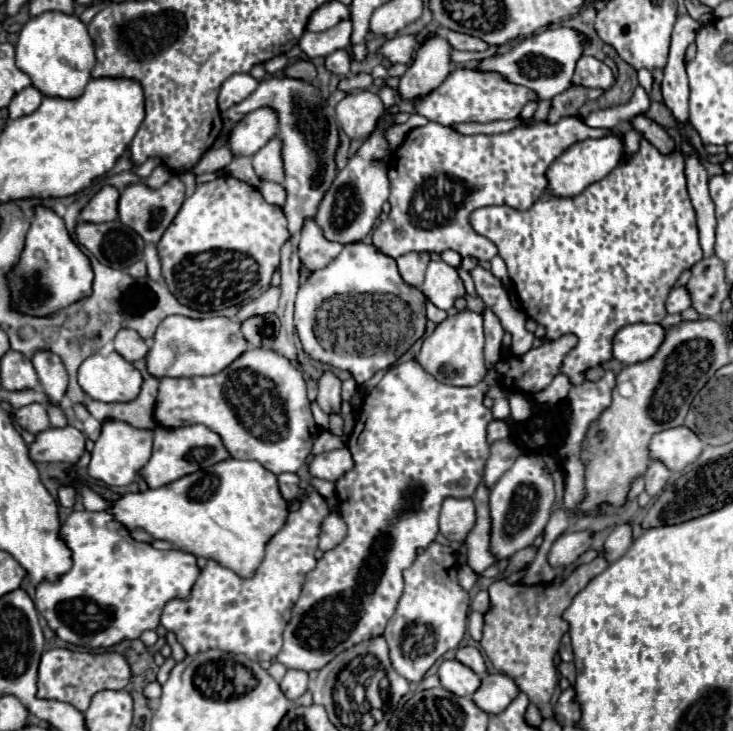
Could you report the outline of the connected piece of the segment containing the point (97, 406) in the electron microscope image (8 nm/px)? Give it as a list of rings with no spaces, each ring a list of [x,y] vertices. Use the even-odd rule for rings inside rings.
[[[148,378],[142,384],[142,392],[136,400],[126,404],[106,404],[92,398],[86,398],[86,408],[90,414],[104,422],[104,420],[122,420],[132,424],[134,428],[148,428],[152,430],[154,424],[154,402],[158,394],[158,378]]]

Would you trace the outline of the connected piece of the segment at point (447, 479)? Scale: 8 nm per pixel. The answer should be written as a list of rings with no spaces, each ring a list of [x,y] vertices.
[[[486,308],[484,312],[484,334],[486,334],[486,346],[484,346],[484,356],[486,356],[486,376],[482,380],[482,384],[476,384],[472,388],[456,388],[456,386],[446,386],[438,380],[434,380],[424,368],[418,366],[418,362],[414,360],[408,360],[408,362],[402,362],[402,364],[396,364],[392,366],[384,378],[378,382],[378,386],[366,394],[366,400],[364,400],[364,406],[362,406],[362,412],[360,412],[360,422],[362,426],[358,428],[364,428],[360,432],[352,432],[352,436],[348,438],[348,448],[352,452],[352,458],[356,462],[356,466],[346,472],[338,482],[336,482],[336,494],[338,494],[338,500],[340,500],[340,514],[344,518],[344,522],[348,524],[348,534],[346,538],[334,546],[330,552],[324,552],[322,558],[316,562],[316,568],[312,572],[306,574],[306,580],[304,580],[304,586],[302,586],[302,592],[300,592],[300,598],[298,602],[294,604],[292,608],[292,618],[284,630],[284,646],[282,650],[278,652],[276,660],[282,662],[286,668],[292,668],[292,670],[304,670],[304,672],[310,672],[310,670],[320,670],[324,668],[334,656],[338,656],[338,652],[344,652],[346,648],[352,648],[354,644],[358,642],[364,642],[364,640],[370,640],[370,638],[376,638],[384,632],[390,616],[394,614],[394,608],[402,596],[402,588],[404,588],[404,580],[402,580],[402,572],[416,560],[416,554],[418,554],[418,548],[426,548],[430,542],[434,542],[436,534],[438,534],[438,514],[440,514],[440,506],[446,498],[468,498],[474,494],[476,486],[480,484],[482,480],[482,472],[484,472],[484,464],[490,456],[490,446],[486,442],[486,426],[488,422],[492,420],[492,412],[490,408],[484,406],[484,396],[486,392],[500,384],[500,376],[498,372],[494,370],[498,358],[500,358],[500,344],[502,344],[502,336],[504,336],[504,330],[498,322],[498,318],[492,314],[492,310]]]

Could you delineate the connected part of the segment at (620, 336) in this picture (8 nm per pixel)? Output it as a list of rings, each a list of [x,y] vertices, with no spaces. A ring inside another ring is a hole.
[[[628,324],[614,338],[614,358],[622,364],[648,360],[662,344],[666,330],[660,324]]]

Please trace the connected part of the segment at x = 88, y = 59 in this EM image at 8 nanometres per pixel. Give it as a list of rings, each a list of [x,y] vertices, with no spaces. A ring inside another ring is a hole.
[[[44,12],[24,24],[16,44],[16,64],[30,76],[32,86],[44,96],[72,100],[84,92],[90,80],[90,72],[96,64],[94,42],[86,26],[76,16]]]

